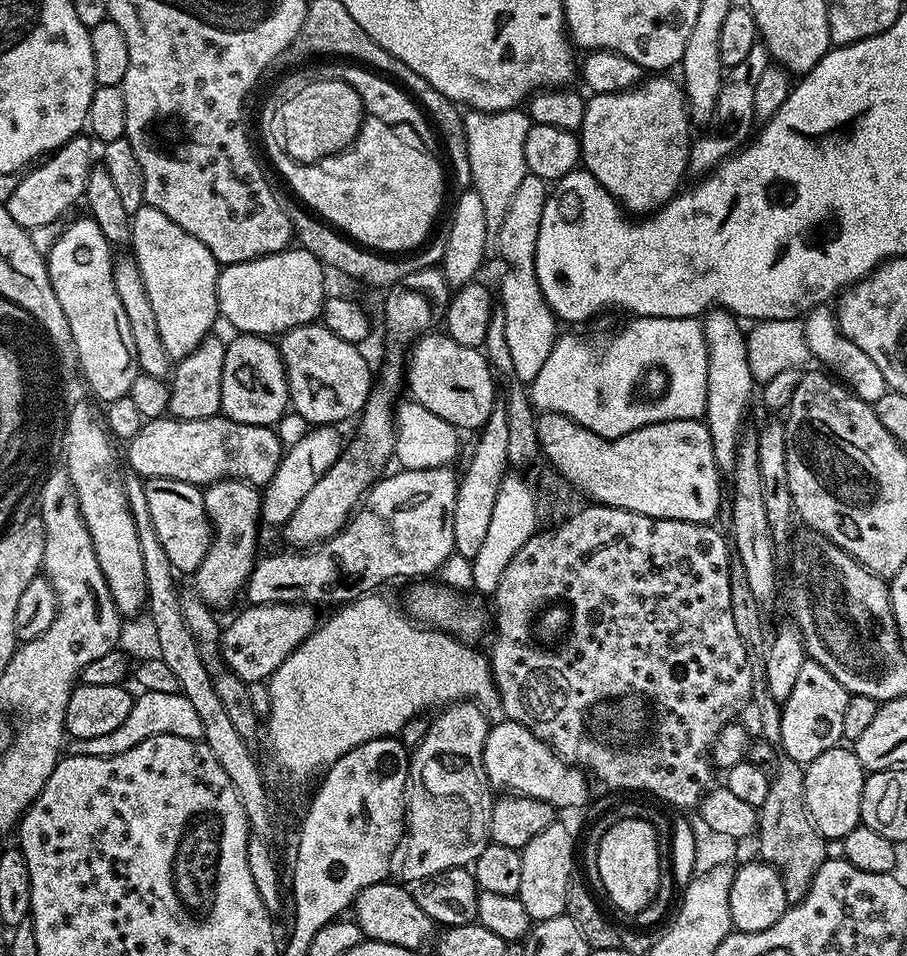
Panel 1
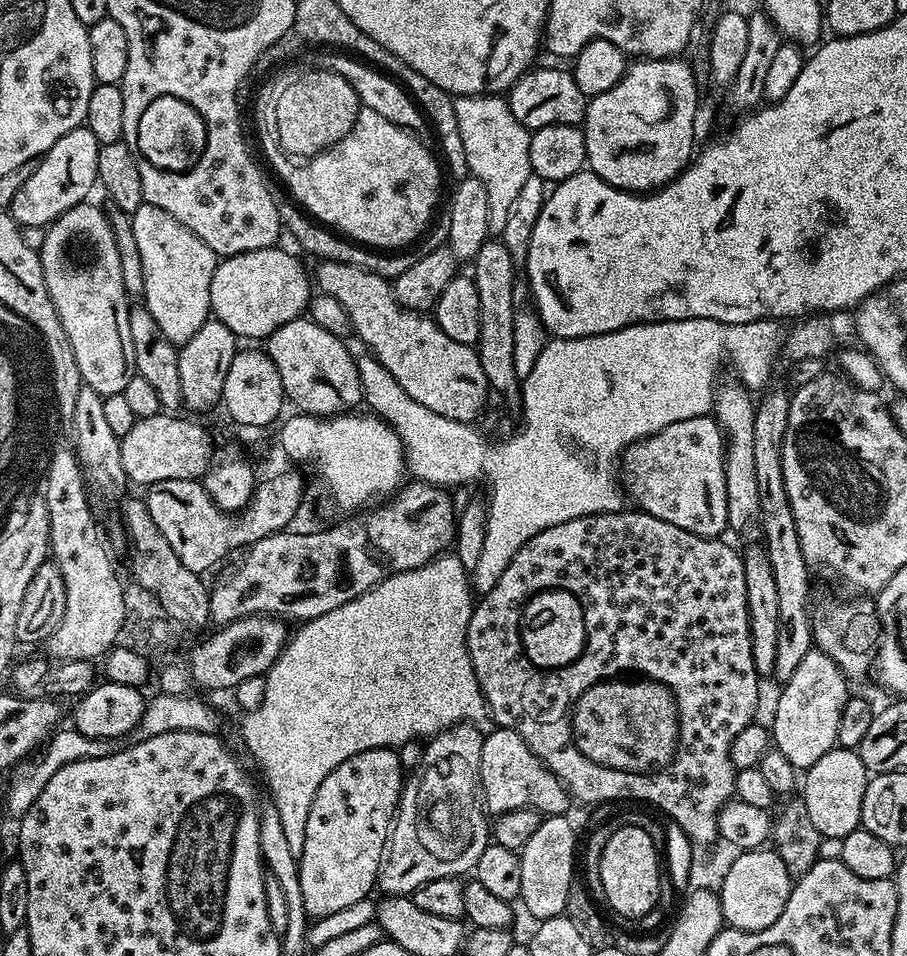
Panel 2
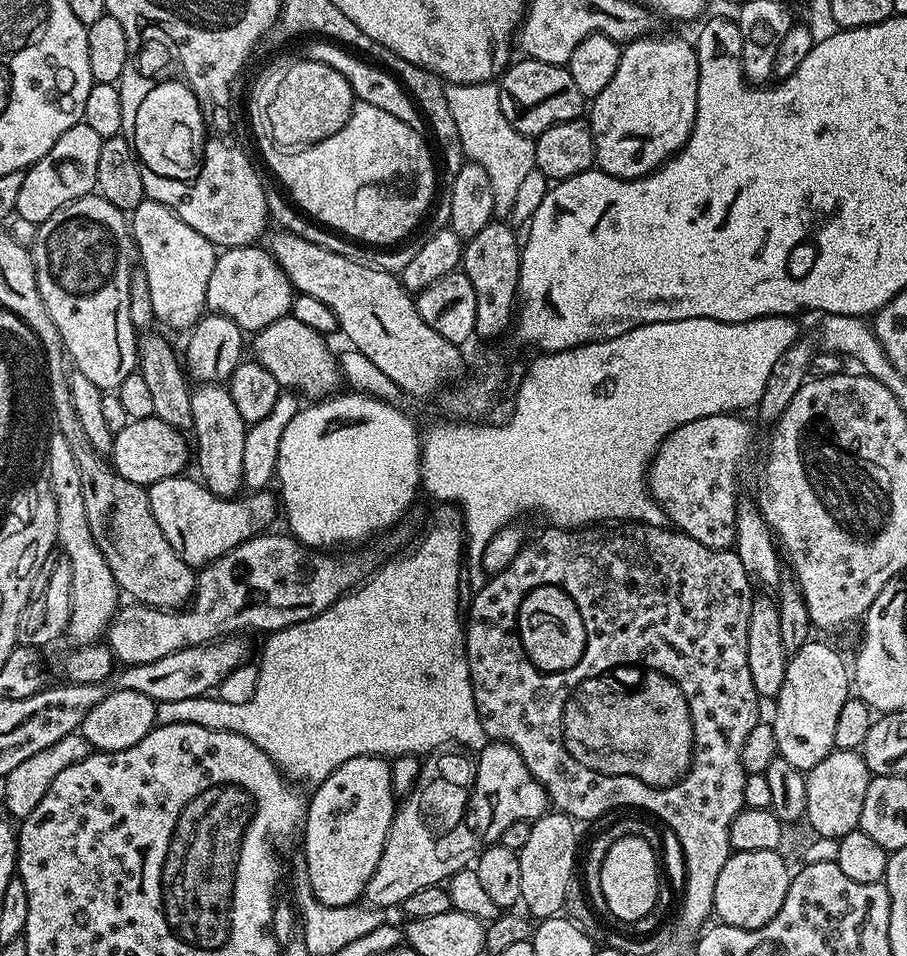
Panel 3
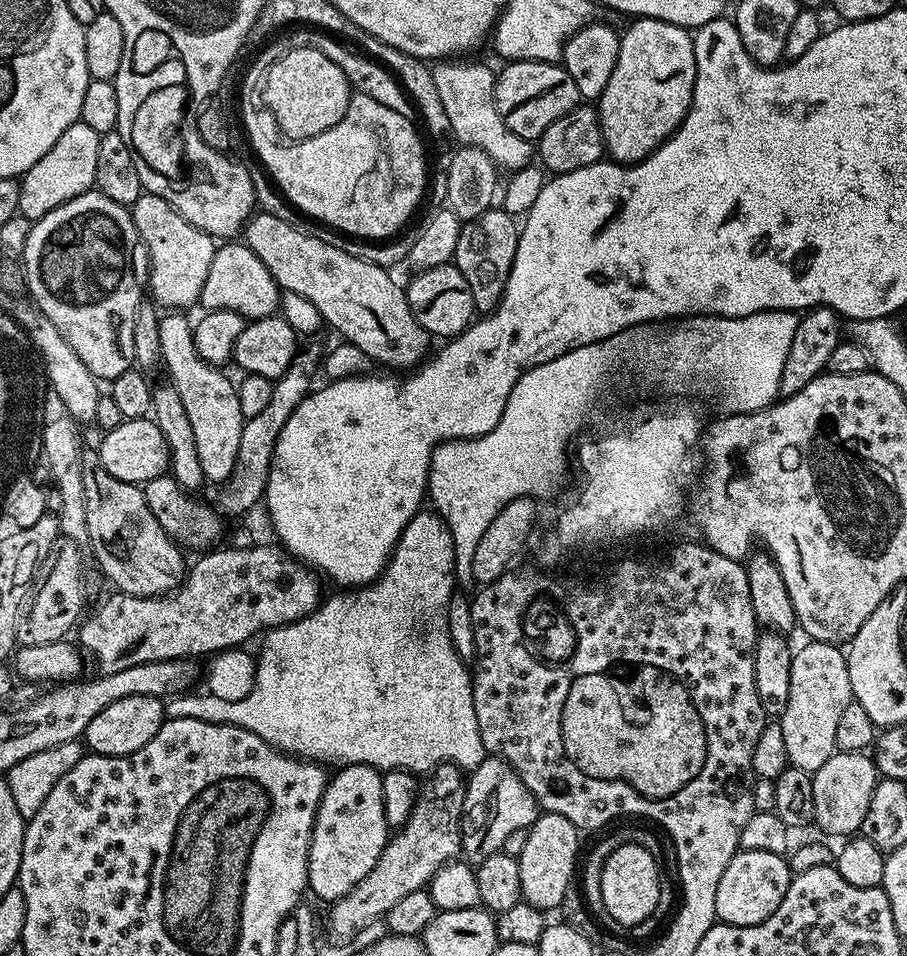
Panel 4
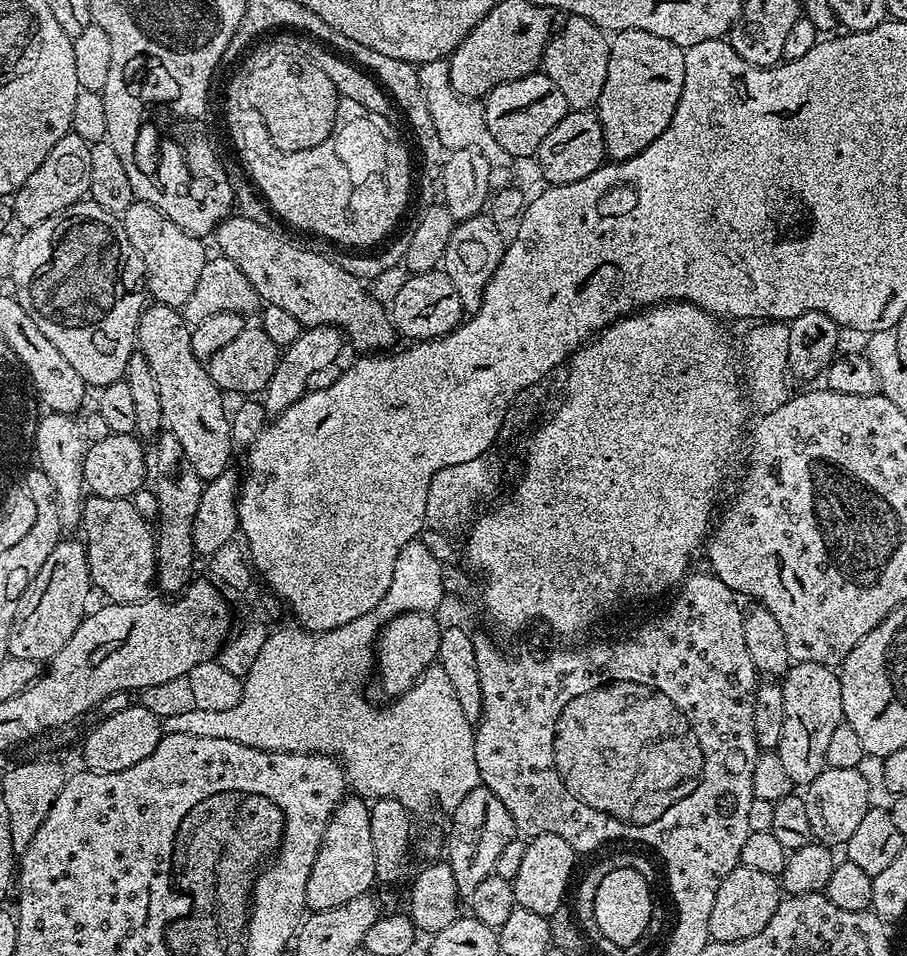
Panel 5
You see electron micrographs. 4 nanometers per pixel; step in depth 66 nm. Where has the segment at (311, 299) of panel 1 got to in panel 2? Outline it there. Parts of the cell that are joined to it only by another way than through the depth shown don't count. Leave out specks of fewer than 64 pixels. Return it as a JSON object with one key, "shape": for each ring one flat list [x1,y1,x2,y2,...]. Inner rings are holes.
{"shape":[[281,246,250,250,246,254,223,257,210,278,211,315,230,326,237,338,264,342,286,322,301,319,309,311,314,284,304,277,304,264]]}

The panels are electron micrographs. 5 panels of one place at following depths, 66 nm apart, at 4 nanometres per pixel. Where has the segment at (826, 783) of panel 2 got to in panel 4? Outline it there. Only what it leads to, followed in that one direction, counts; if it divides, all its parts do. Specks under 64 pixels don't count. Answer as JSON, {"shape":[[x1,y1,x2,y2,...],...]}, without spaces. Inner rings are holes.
{"shape":[[838,752,817,772,811,773,814,802,814,824,825,837,848,838,864,827,866,810,870,810,870,798,876,789,878,773,876,762,864,752],[828,835,828,836,826,836]]}

